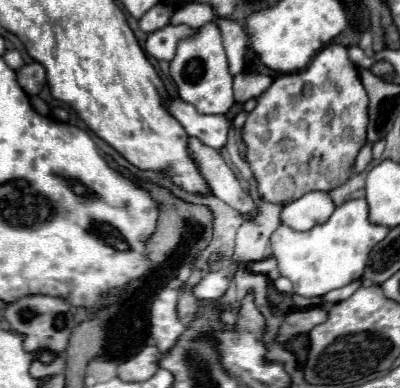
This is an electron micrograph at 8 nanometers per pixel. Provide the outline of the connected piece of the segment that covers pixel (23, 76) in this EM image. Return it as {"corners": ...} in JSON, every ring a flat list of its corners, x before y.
{"corners":[[38,62,24,64,20,70,16,70,16,76,18,76,18,84,30,96,38,94,44,88,44,84,46,84,46,72,44,72,44,68]]}

